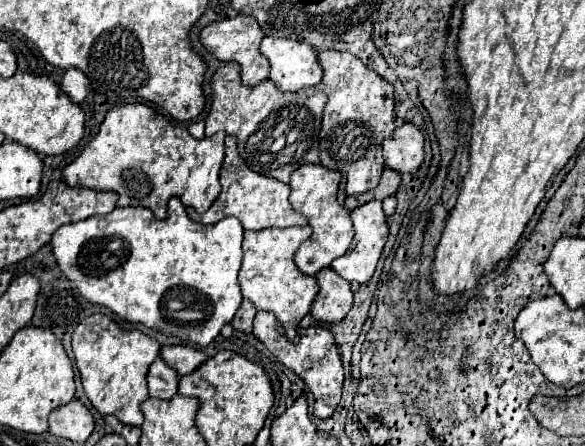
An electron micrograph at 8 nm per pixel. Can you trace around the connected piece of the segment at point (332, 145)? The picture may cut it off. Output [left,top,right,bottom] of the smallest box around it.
[313,50,395,194]

